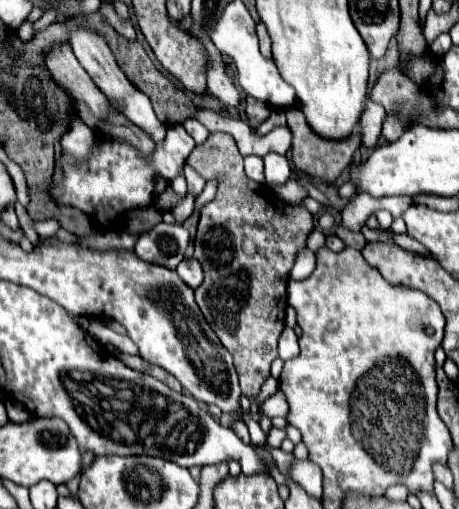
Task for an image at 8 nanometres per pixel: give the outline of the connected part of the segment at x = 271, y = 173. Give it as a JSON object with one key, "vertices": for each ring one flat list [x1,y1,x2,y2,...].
{"vertices":[[269,152,269,154,263,156,263,162,265,162,265,182,267,182,267,186,283,184,291,178,291,166,289,166,289,162,283,154]]}

